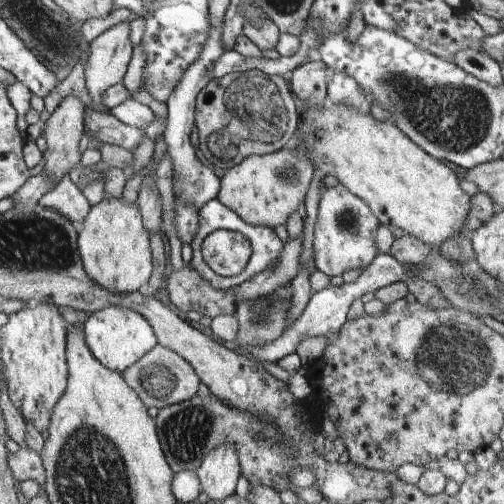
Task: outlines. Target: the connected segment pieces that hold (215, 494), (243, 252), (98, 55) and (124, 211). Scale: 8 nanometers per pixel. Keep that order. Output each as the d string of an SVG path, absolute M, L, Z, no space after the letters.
M224 444L210 452L201 467L197 469L197 476L201 485L201 492L204 492L210 499L210 502L218 501L220 503L224 498L232 496L240 478L239 456L236 448L233 445Z
M221 229L206 238L201 256L219 276L234 277L246 269L251 258L251 244L241 233Z
M122 22L117 26L112 26L103 34L100 34L89 44L89 58L86 63L86 90L90 95L93 105L87 108L96 113L108 113L108 108L103 102L104 94L108 88L117 83L123 83L126 72L129 69L133 56L133 47L129 38L129 23Z
M121 198L103 199L90 208L89 214L80 224L78 249L84 262L85 272L112 294L134 293L150 279L153 270L150 240L141 210L137 204L129 204Z

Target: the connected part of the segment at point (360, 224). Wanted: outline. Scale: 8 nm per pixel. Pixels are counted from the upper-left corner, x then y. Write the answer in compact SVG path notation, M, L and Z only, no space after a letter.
M341 183L330 190L323 189L313 233L313 264L316 270L331 278L369 266L379 254L372 236L379 226L380 222L370 208Z

